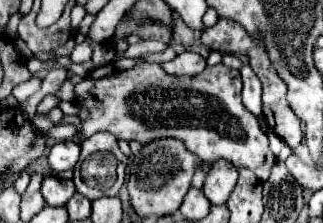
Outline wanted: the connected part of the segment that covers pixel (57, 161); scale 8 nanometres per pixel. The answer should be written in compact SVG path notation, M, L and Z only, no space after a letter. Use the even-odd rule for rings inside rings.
M62 140L52 146L48 154L48 164L54 172L72 170L78 162L78 156L80 156L80 144L76 144L74 140Z

